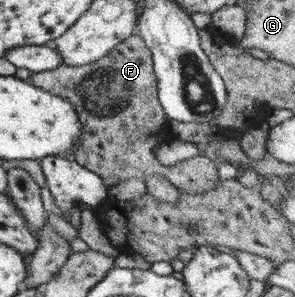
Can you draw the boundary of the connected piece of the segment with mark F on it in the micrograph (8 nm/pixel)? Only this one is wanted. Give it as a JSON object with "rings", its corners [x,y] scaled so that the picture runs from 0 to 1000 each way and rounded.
{"rings":[[[461,108],[329,205],[268,226],[200,222],[149,242],[108,242],[105,286],[220,327],[251,357],[278,421],[278,458],[244,502],[247,532],[342,599],[400,596],[410,613],[522,589],[573,609],[627,653],[688,653],[739,623],[742,556],[688,512],[590,559],[559,562],[525,529],[525,498],[583,468],[573,407],[539,347],[515,178]]]}

